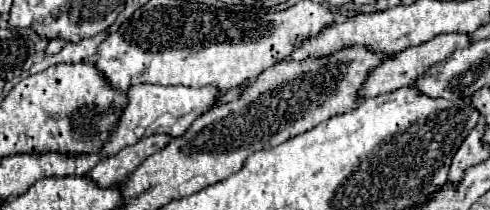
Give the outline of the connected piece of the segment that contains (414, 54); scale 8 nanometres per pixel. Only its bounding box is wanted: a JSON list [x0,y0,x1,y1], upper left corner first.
[360,34,470,98]

